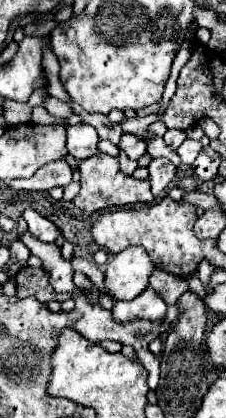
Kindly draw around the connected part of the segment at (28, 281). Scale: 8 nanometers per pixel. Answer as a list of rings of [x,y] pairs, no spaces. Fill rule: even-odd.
[[[21,269],[17,273],[17,297],[37,297],[41,303],[49,303],[49,301],[65,301],[71,295],[69,293],[55,293],[51,283],[49,283],[49,273],[41,273],[35,275],[29,269]]]

